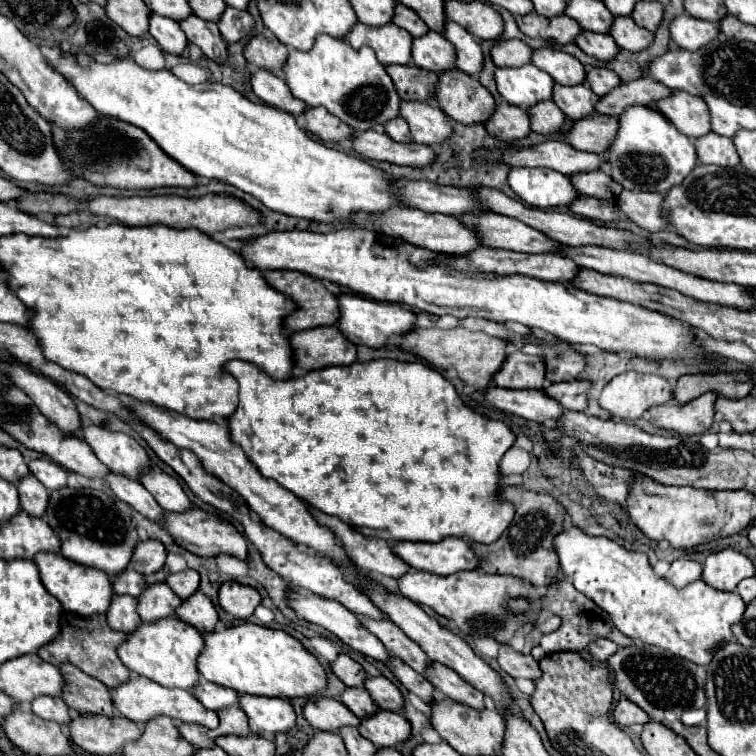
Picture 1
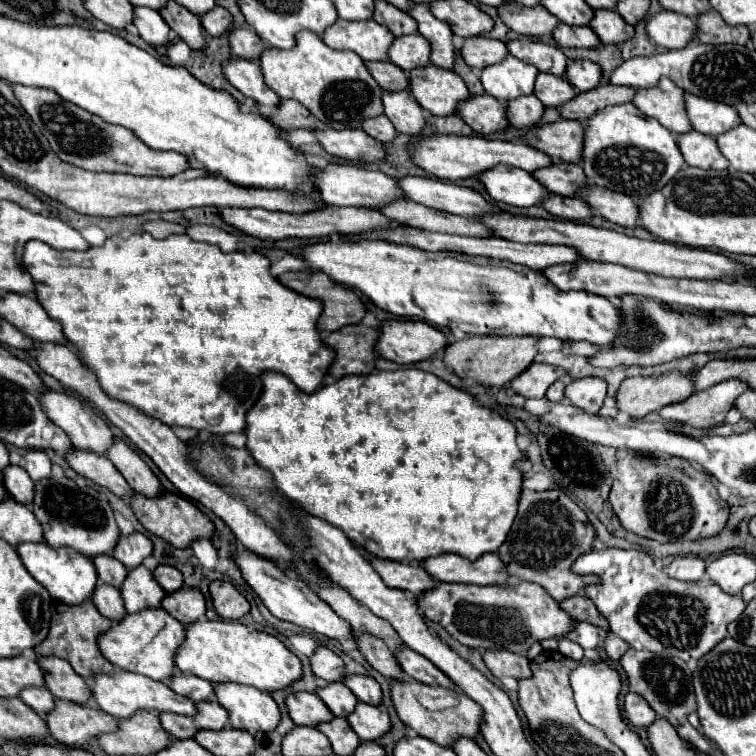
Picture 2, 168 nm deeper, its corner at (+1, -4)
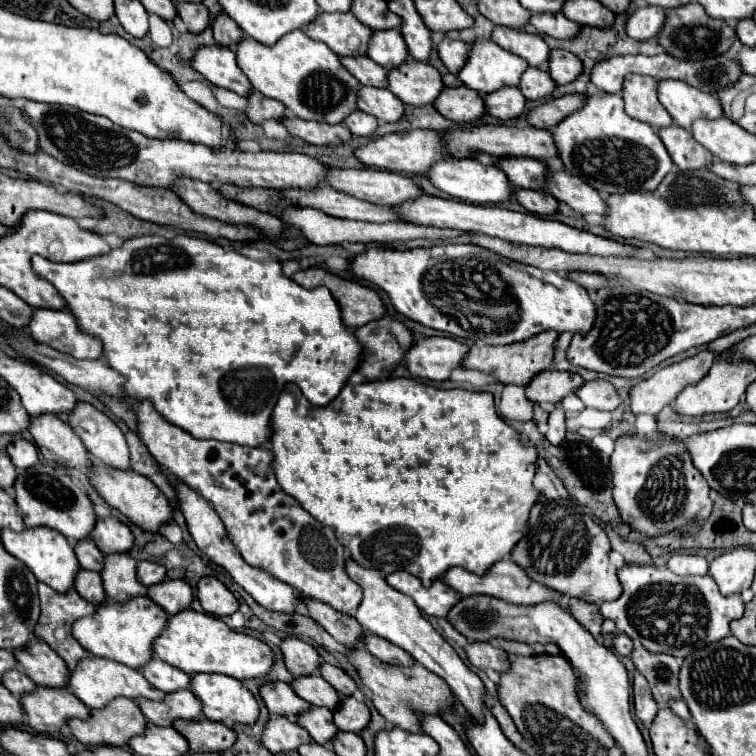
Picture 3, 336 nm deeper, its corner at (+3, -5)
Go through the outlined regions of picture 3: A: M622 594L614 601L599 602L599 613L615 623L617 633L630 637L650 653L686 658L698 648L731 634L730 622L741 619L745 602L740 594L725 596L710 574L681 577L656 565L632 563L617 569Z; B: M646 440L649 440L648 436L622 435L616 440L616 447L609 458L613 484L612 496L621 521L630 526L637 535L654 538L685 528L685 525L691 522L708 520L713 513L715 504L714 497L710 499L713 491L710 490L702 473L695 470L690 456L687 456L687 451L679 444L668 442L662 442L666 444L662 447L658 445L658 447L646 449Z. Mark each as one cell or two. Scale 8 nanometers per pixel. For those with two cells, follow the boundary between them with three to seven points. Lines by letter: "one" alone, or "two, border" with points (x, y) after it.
A: one
B: one

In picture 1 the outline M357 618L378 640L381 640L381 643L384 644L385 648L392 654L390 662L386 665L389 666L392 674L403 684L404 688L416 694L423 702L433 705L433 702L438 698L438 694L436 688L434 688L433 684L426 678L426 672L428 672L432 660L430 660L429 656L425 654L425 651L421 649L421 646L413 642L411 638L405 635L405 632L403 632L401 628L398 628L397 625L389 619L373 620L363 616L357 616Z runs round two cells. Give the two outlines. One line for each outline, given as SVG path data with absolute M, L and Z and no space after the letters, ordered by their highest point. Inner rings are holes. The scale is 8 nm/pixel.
M357 616L357 618L378 640L381 640L392 657L403 660L405 664L413 668L414 672L426 675L432 660L421 646L405 635L405 632L394 622L389 619L373 620L363 616Z
M392 657L386 664L391 669L392 674L407 688L409 692L416 694L423 702L433 705L437 700L438 694L433 684L426 678L426 675L413 671L413 668L405 664L403 660Z

